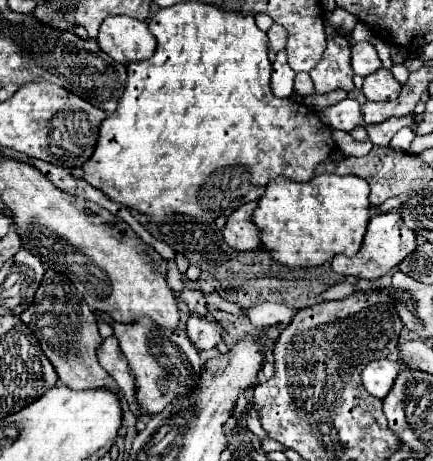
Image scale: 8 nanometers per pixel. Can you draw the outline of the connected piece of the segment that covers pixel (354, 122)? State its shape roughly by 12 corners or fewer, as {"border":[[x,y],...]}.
{"border":[[343,100],[317,110],[333,130],[359,126],[359,102]]}

